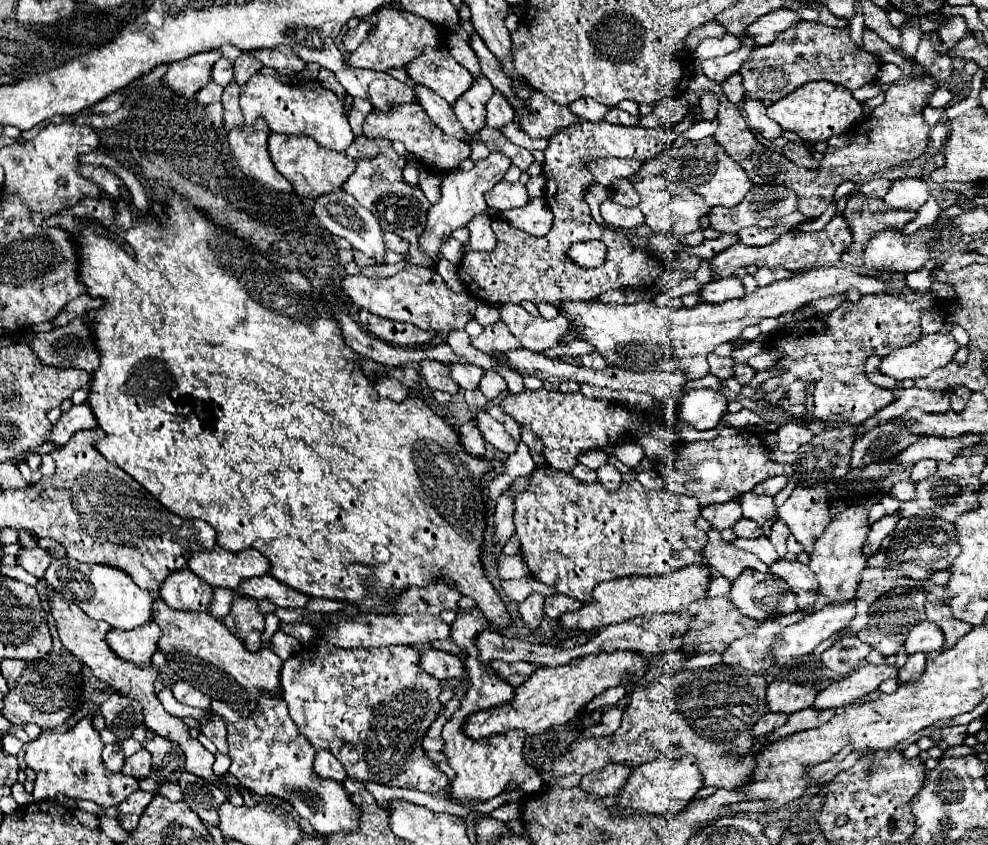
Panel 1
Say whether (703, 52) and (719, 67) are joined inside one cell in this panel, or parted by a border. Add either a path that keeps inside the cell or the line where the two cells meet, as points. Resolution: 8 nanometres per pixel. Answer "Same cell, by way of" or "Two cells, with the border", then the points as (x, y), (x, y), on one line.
Two cells, with the border (702, 61), (708, 61), (709, 59), (724, 57), (728, 54), (731, 54), (732, 52), (735, 52), (736, 50), (739, 50), (742, 47), (741, 37)

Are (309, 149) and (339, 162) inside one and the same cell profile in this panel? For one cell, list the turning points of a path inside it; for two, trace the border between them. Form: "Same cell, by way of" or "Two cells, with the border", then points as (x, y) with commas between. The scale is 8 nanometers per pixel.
Same cell, by way of (319, 156), (334, 159)

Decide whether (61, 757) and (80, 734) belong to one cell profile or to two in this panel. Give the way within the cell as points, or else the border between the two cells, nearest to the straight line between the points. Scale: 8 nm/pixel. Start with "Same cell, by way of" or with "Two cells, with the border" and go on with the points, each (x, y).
Same cell, by way of (69, 748)

